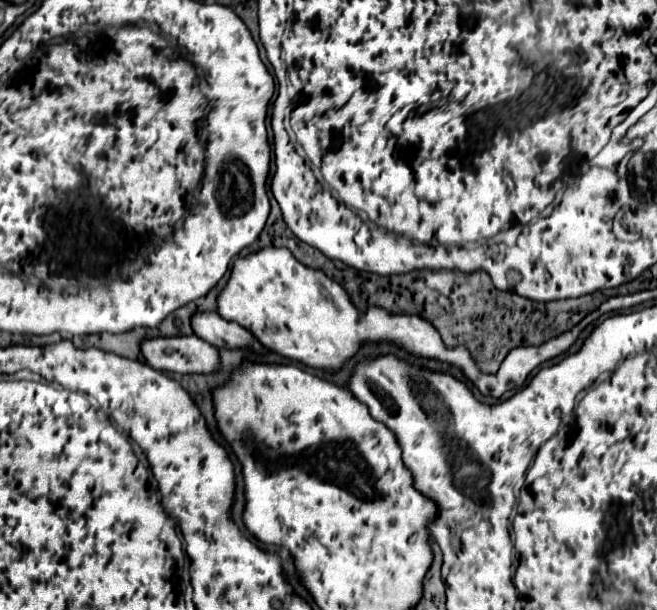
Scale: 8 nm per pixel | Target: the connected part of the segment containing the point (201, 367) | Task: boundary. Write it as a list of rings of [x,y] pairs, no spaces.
[[[195,334],[175,338],[147,338],[141,342],[141,352],[151,368],[173,374],[209,374],[219,364],[217,348]]]

